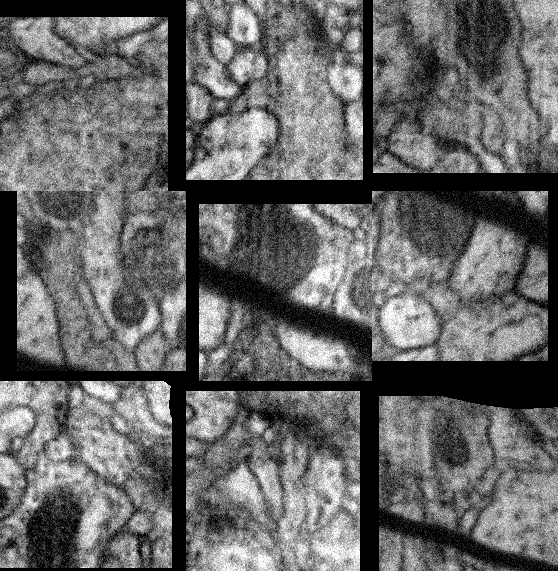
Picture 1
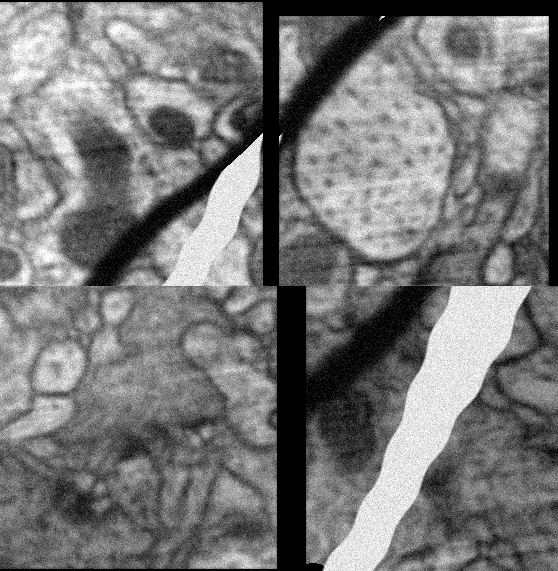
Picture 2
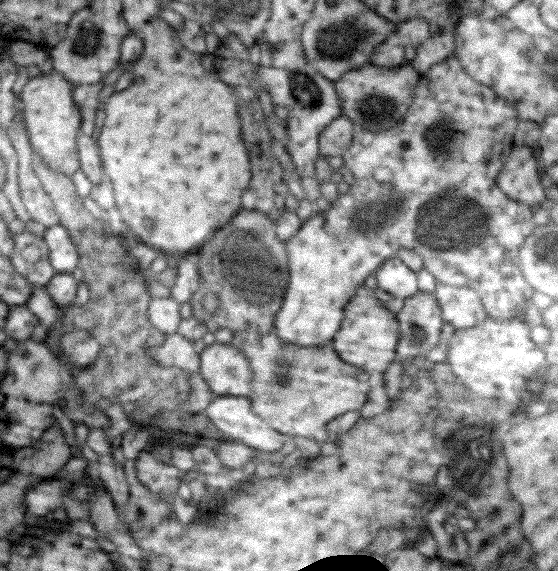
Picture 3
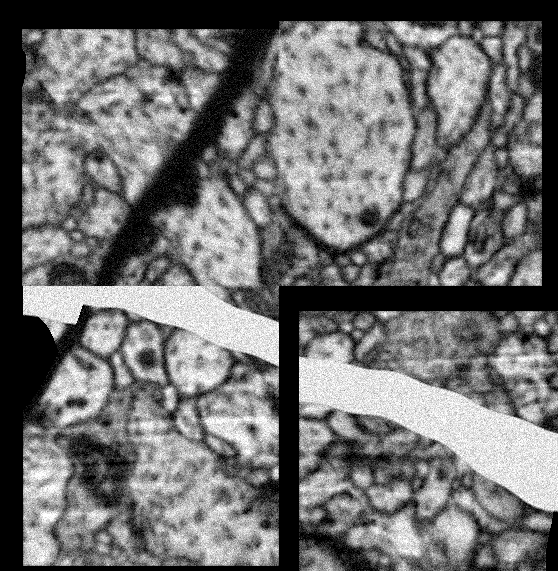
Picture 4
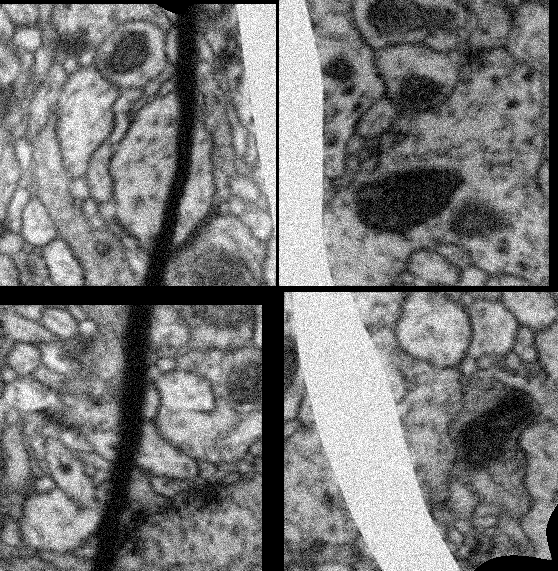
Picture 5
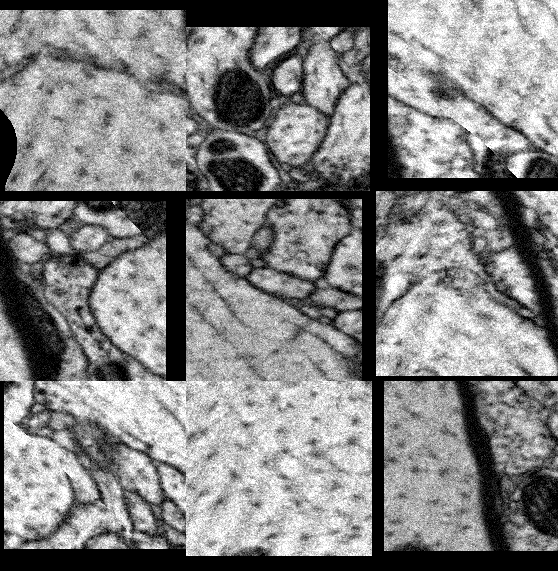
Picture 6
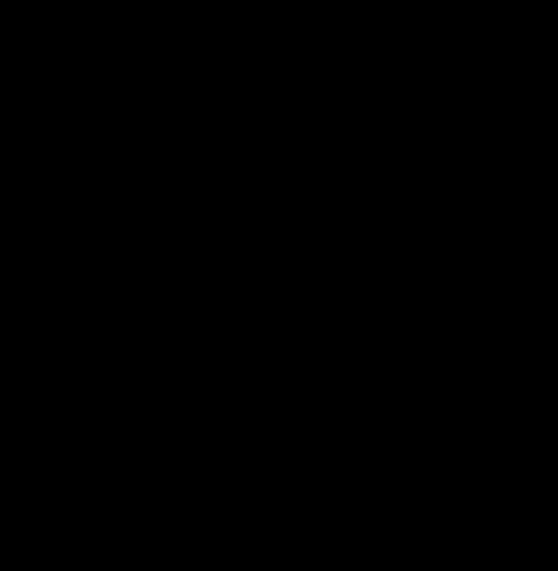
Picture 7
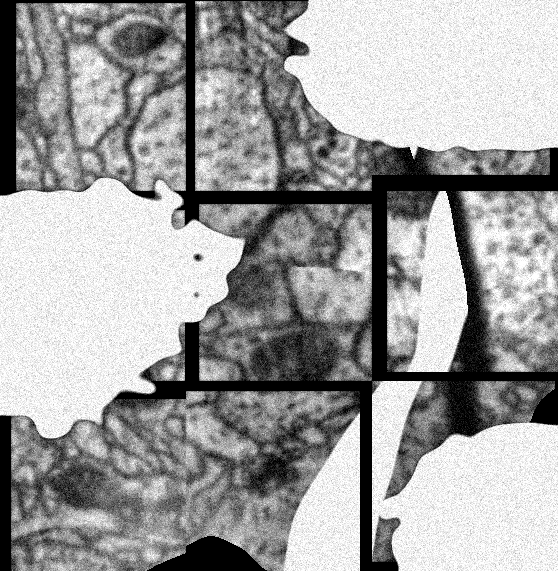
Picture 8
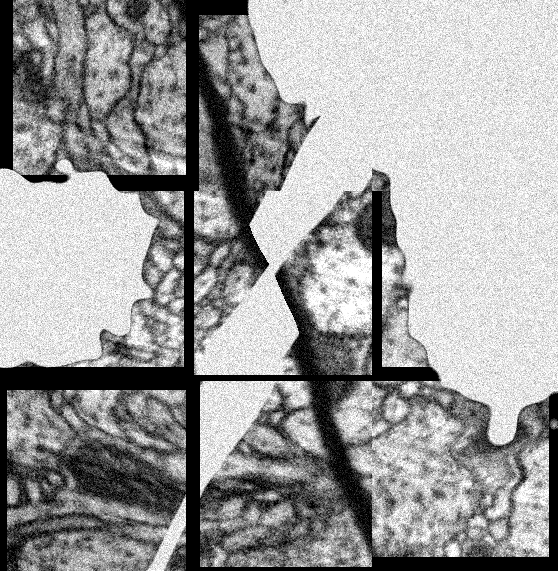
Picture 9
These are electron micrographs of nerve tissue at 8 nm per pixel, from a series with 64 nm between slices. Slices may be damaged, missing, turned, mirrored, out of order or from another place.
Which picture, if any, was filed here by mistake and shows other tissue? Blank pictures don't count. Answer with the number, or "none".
6

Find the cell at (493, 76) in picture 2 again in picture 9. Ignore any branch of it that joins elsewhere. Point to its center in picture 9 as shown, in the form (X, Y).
(138, 11)

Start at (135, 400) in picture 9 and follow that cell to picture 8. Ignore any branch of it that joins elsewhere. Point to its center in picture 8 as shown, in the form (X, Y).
(128, 439)

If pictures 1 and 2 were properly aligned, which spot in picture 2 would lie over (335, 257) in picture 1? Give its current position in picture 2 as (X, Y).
(40, 244)

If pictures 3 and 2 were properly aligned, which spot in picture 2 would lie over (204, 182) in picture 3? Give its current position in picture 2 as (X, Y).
(346, 191)

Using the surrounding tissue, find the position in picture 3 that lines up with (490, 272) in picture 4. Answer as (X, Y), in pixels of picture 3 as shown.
(28, 293)

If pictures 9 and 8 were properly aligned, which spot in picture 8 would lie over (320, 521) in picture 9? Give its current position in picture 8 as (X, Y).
(215, 521)

